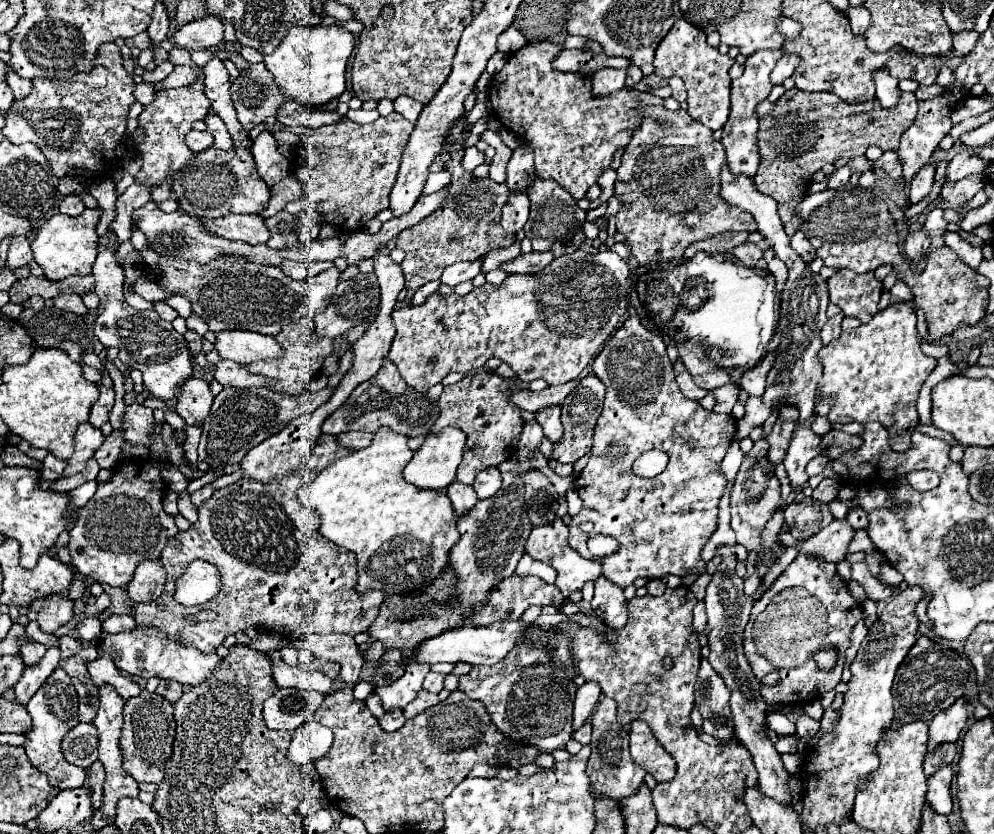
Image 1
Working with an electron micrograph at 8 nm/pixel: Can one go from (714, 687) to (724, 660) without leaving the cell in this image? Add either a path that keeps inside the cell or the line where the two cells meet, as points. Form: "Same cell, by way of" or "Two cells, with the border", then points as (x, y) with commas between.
Two cells, with the border (708, 659), (712, 668), (718, 673), (718, 676), (722, 677), (724, 684), (730, 689), (729, 707), (732, 713), (735, 739)

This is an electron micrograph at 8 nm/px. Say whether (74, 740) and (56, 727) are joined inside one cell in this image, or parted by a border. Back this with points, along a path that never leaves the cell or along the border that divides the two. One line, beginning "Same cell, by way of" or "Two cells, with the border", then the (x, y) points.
Two cells, with the border (79, 723), (64, 736), (61, 743), (61, 751), (70, 764), (87, 769)

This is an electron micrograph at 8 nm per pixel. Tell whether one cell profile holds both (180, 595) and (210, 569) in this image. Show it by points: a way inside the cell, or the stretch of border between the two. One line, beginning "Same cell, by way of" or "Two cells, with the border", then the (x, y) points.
Same cell, by way of (205, 583)

